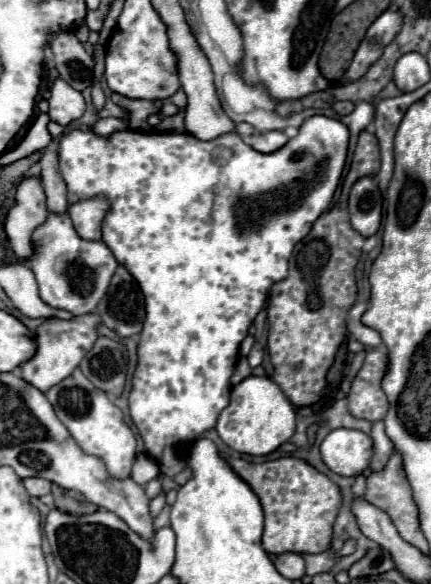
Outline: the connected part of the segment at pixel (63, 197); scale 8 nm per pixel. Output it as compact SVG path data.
M53 146L45 148L45 154L39 160L39 166L41 166L41 184L47 196L47 210L55 214L65 214L69 208L67 186L57 170L57 154Z

